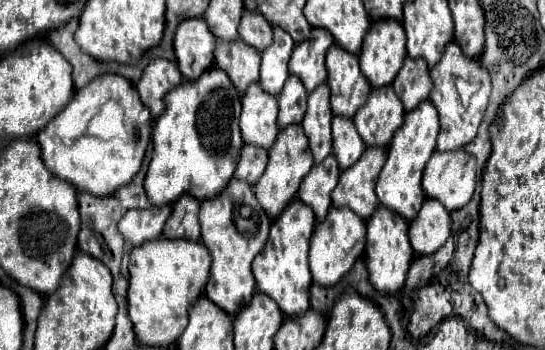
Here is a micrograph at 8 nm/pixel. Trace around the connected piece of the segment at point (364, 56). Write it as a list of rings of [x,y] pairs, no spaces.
[[[377,20],[365,36],[359,52],[359,66],[373,88],[389,86],[399,72],[405,52],[405,36],[399,20]]]

